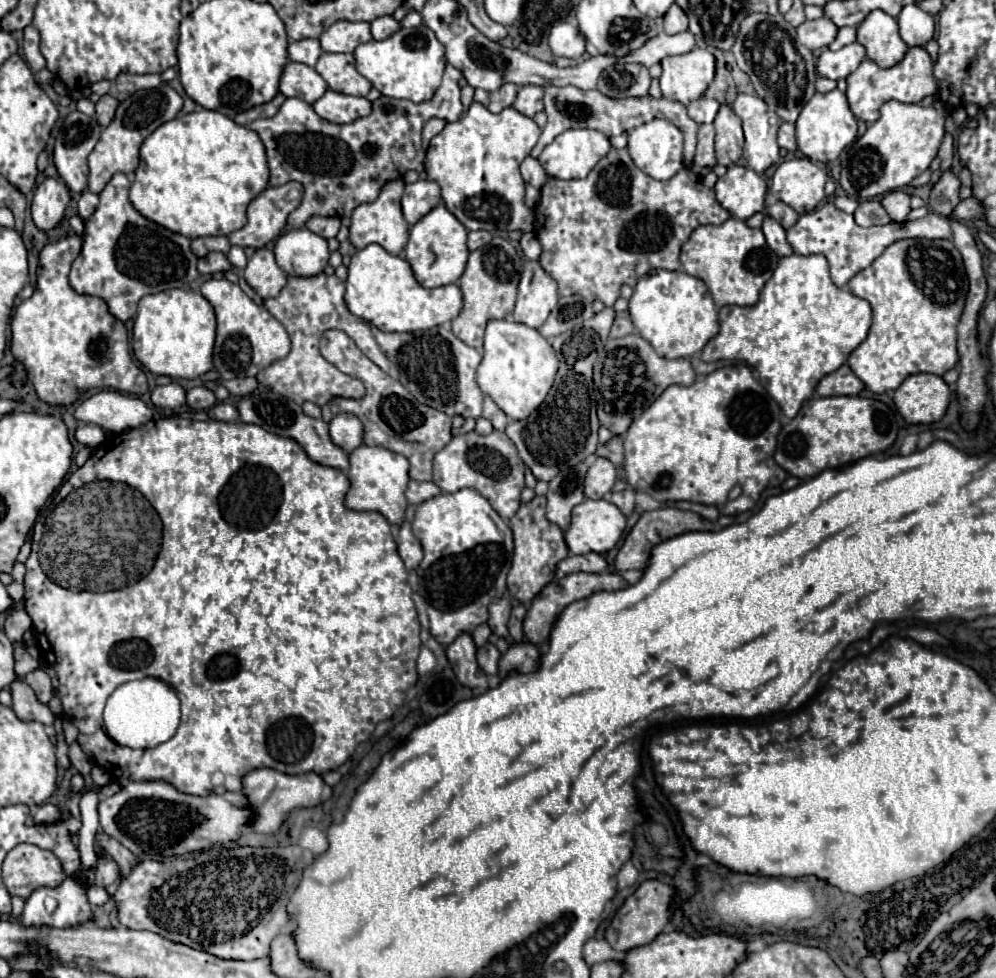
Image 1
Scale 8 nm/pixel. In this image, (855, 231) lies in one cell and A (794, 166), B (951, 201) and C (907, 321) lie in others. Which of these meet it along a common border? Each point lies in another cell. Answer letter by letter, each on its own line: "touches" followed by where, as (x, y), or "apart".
A: touches (814, 209)
B: touches (940, 214)
C: touches (890, 245)

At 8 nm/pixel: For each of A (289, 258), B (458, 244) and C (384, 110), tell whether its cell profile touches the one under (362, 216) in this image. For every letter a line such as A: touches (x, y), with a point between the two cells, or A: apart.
A: apart
B: touches (407, 240)
C: touches (376, 198)

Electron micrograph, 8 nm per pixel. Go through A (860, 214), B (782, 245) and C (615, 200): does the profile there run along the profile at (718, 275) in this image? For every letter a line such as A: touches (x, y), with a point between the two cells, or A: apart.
A: apart
B: touches (768, 244)
C: touches (690, 236)

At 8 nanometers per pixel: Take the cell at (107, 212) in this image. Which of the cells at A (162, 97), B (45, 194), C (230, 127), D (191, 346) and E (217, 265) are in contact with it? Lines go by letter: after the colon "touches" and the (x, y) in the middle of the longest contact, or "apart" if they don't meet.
A: touches (112, 177)
B: apart
C: touches (150, 219)
D: touches (156, 293)
E: touches (197, 266)

